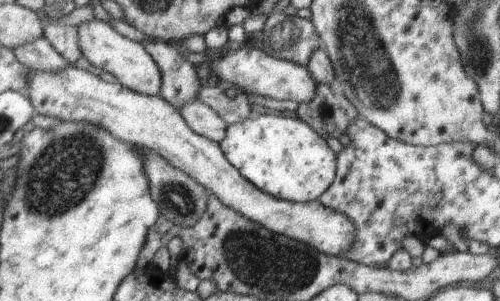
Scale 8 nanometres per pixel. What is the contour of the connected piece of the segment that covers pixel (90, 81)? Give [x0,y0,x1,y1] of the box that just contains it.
[26,65,357,257]

